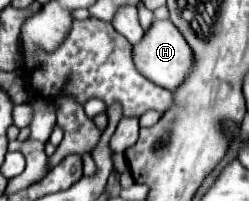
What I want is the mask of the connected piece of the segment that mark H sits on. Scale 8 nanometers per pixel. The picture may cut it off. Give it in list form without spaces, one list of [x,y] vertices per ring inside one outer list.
[[[155,21],[151,29],[145,33],[145,37],[133,45],[133,61],[137,69],[159,87],[165,87],[169,91],[177,91],[189,77],[189,73],[195,67],[195,53],[191,45],[185,41],[181,31],[171,21]]]

